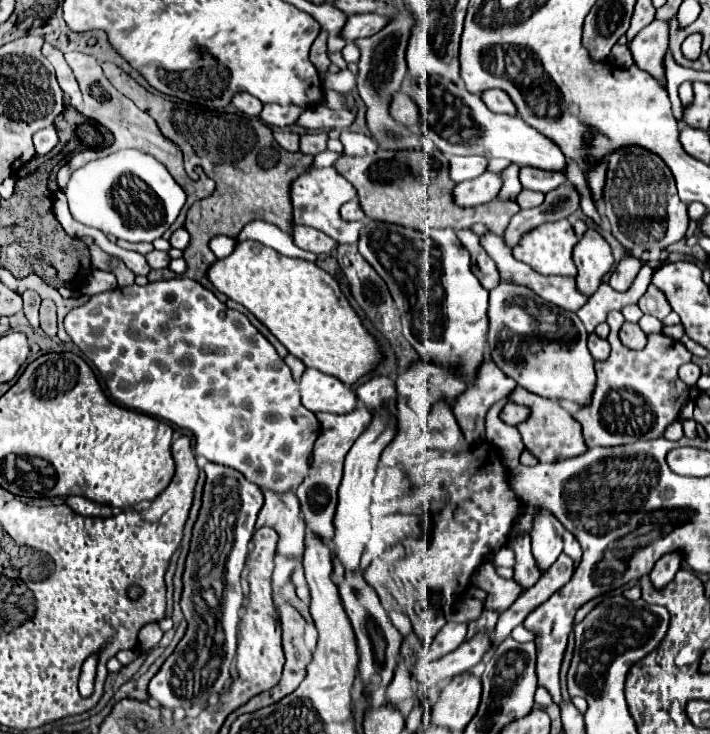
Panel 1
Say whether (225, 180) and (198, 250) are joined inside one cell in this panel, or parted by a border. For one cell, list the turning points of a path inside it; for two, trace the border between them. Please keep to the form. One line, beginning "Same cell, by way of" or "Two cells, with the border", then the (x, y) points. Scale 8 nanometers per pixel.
Same cell, by way of (214, 216)

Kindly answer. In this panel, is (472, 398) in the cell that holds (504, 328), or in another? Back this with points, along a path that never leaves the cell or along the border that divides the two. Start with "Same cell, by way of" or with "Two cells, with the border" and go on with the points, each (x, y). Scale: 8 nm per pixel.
Two cells, with the border (491, 359), (493, 359), (493, 361), (508, 376), (510, 376), (511, 379), (517, 381), (518, 387)

